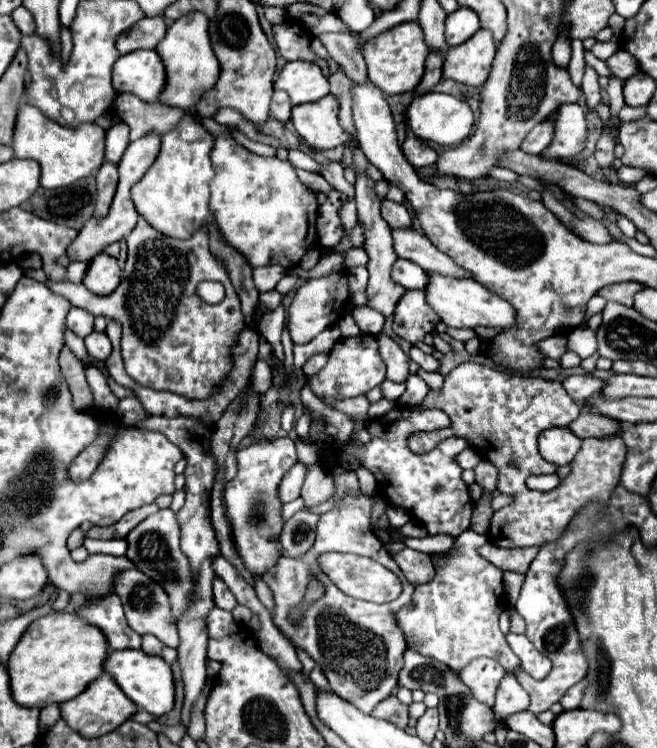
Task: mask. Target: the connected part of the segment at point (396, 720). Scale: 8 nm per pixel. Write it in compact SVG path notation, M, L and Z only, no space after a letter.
M390 694L384 702L380 702L372 710L372 716L388 720L388 722L396 724L398 728L406 728L406 724L408 724L408 706L402 704L394 694Z

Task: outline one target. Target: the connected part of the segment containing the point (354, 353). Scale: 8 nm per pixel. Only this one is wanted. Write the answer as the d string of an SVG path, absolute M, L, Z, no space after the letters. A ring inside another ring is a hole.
M360 334L354 338L342 338L336 342L328 356L328 364L308 380L308 386L314 394L324 394L324 396L336 396L336 398L346 398L346 396L360 396L370 392L372 388L380 386L386 380L386 366L380 358L378 352L378 342L372 334Z

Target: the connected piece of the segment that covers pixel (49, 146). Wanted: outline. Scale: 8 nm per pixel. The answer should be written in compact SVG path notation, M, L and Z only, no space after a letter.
M22 104L18 112L18 120L16 120L12 148L16 156L34 158L40 164L42 188L56 190L62 186L70 186L72 182L78 182L80 178L96 174L104 162L104 148L106 148L104 142L106 142L106 130L96 124L80 124L78 128L66 128L48 120L34 106Z

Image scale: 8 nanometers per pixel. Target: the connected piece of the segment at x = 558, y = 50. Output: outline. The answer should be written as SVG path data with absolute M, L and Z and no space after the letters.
M562 32L552 48L552 60L556 62L556 66L560 68L566 68L568 62L570 62L570 54L572 54L572 48L570 48L570 38L566 32Z

